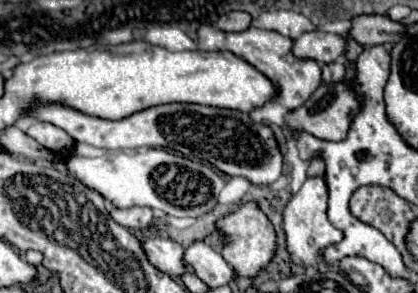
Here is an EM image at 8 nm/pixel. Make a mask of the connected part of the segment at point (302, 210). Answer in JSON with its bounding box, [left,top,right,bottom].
[283,178,343,268]

